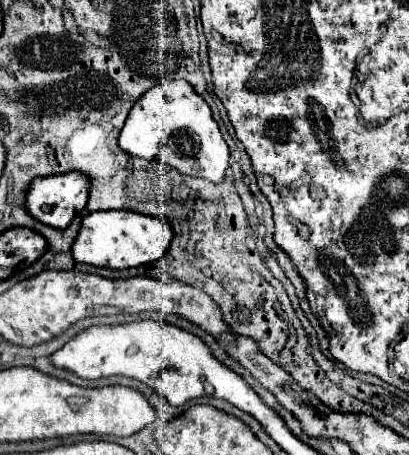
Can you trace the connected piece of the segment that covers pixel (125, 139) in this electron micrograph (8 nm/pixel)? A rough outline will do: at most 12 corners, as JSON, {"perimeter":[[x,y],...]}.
{"perimeter":[[185,80],[149,88],[119,146],[219,184],[229,148]]}

